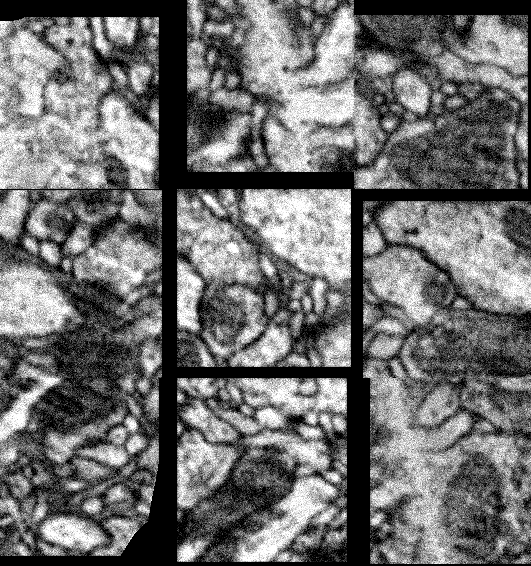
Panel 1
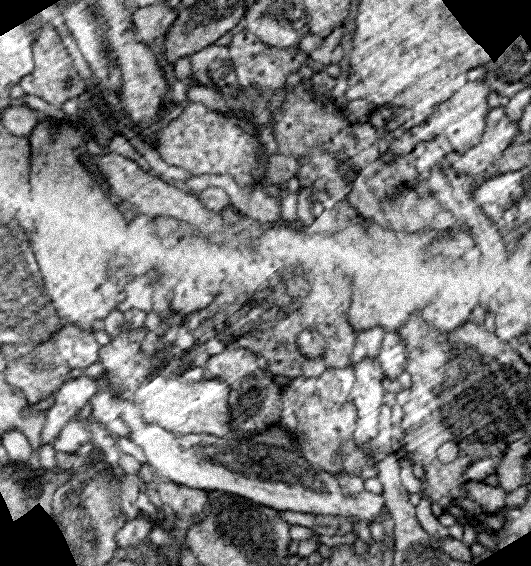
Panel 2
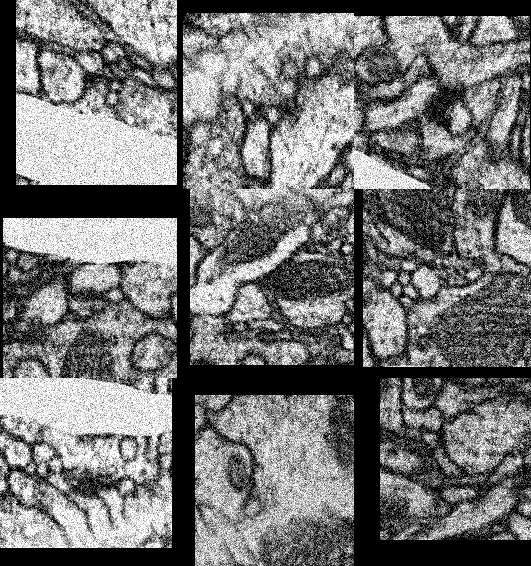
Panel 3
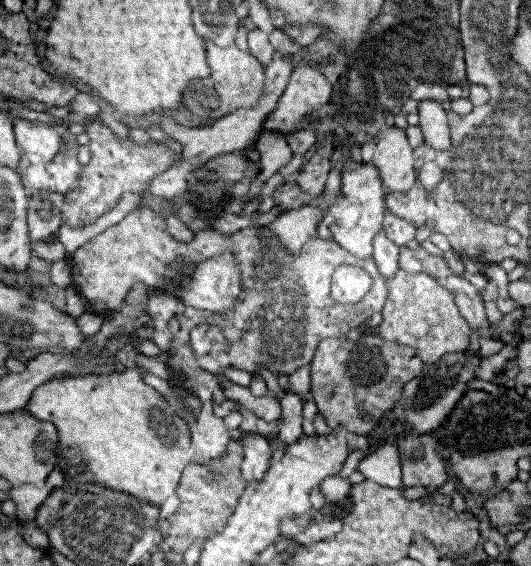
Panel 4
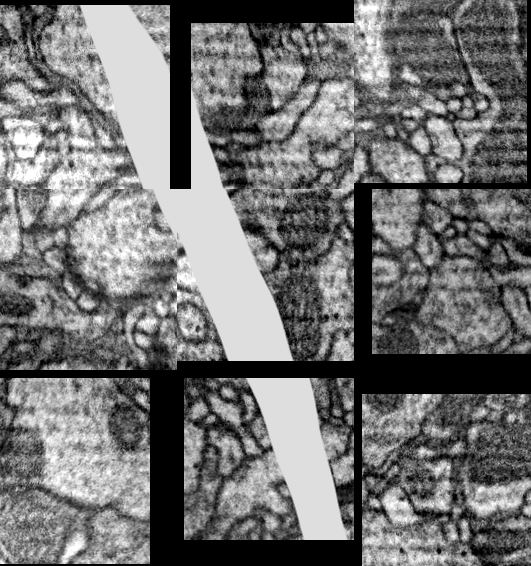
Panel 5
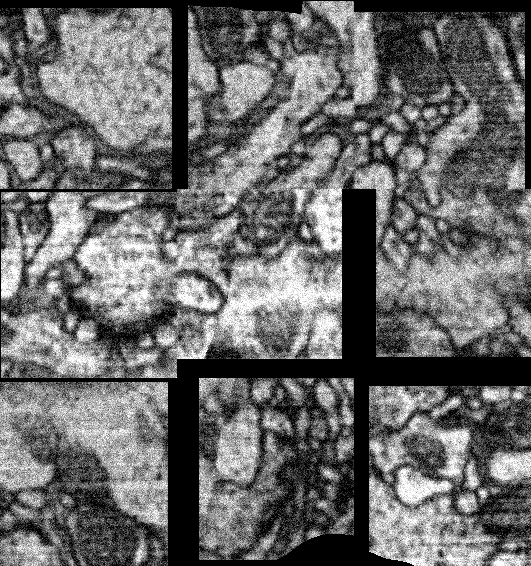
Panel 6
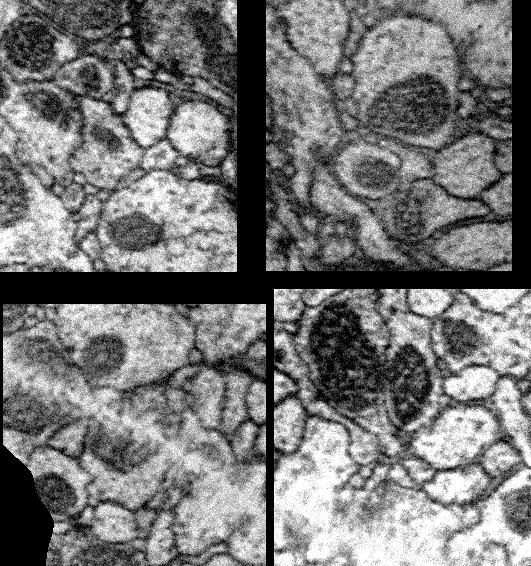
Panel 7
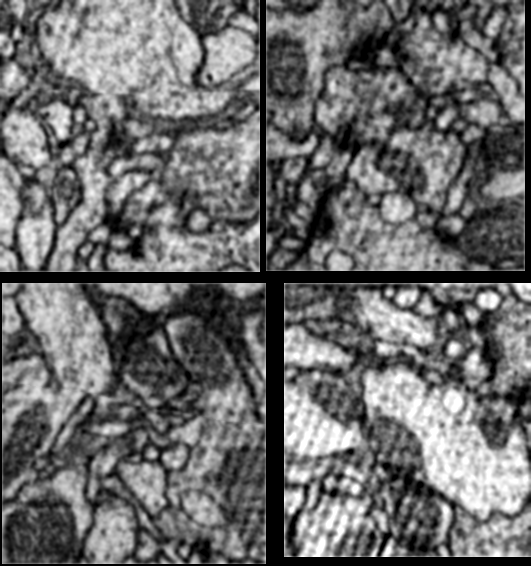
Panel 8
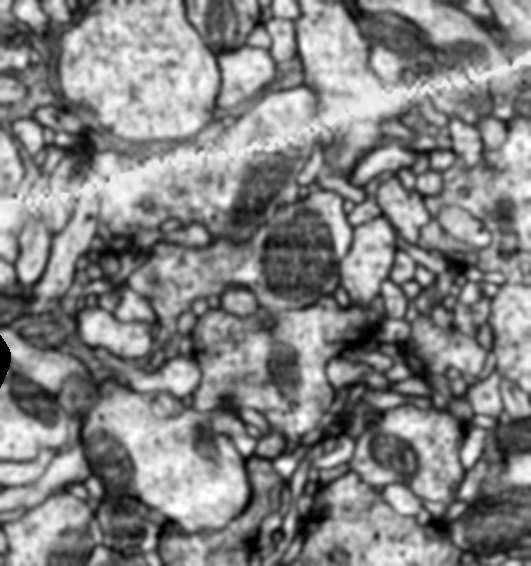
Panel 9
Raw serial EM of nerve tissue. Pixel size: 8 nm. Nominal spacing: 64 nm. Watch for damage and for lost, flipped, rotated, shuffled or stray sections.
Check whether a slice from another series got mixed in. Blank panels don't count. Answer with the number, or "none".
7

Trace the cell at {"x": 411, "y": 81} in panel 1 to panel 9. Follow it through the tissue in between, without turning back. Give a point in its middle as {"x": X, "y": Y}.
{"x": 428, "y": 184}

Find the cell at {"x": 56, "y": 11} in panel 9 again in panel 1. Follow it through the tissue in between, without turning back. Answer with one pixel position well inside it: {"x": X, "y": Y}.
{"x": 227, "y": 195}

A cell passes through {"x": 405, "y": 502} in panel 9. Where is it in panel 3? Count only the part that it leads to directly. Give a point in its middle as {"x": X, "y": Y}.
{"x": 257, "y": 249}

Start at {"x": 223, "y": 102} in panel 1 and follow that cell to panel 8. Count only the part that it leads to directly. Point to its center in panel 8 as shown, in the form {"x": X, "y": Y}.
{"x": 504, "y": 550}

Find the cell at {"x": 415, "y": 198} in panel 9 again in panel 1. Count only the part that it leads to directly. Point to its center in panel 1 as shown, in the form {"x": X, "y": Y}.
{"x": 365, "y": 121}

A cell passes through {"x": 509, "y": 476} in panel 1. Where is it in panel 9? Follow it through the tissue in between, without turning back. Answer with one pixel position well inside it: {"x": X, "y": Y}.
{"x": 282, "y": 372}

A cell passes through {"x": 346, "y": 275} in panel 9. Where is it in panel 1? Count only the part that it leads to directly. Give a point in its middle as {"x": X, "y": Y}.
{"x": 116, "y": 176}

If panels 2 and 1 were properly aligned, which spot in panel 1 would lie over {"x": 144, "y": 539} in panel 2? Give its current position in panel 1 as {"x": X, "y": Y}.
{"x": 38, "y": 499}

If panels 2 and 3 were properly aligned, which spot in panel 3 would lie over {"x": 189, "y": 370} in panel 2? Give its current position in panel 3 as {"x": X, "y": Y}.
{"x": 309, "y": 63}

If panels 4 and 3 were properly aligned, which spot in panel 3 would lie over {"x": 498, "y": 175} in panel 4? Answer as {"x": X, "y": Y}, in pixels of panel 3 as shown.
{"x": 493, "y": 338}

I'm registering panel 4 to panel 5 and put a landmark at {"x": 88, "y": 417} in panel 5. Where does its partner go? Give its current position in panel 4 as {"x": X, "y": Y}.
{"x": 128, "y": 429}

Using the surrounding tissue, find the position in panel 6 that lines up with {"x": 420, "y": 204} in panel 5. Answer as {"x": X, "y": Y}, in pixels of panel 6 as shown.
{"x": 388, "y": 197}

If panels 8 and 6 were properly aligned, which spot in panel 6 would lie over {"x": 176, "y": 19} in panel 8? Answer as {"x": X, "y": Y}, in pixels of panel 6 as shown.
{"x": 197, "y": 56}

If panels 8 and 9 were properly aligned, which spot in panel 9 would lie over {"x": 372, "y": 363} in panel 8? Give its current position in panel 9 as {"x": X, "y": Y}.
{"x": 80, "y": 367}

